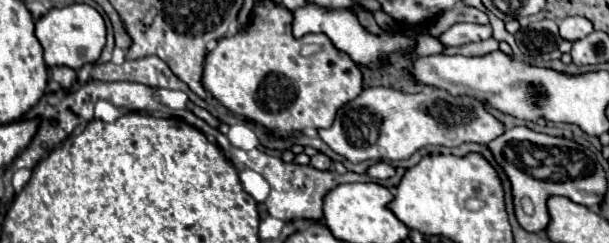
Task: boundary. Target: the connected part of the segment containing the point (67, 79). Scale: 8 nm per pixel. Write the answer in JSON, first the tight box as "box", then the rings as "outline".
{"box":[50,67,76,89],"outline":[[[50,67],[50,77],[64,89],[70,89],[72,83],[76,81],[76,71],[70,67]]]}

